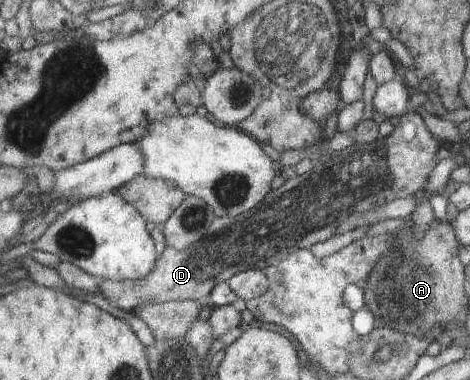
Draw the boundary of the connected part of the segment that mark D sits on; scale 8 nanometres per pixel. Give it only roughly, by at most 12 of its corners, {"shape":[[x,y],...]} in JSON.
{"shape":[[407,112],[255,207],[167,245],[111,305],[206,300],[425,191],[446,146]]}

